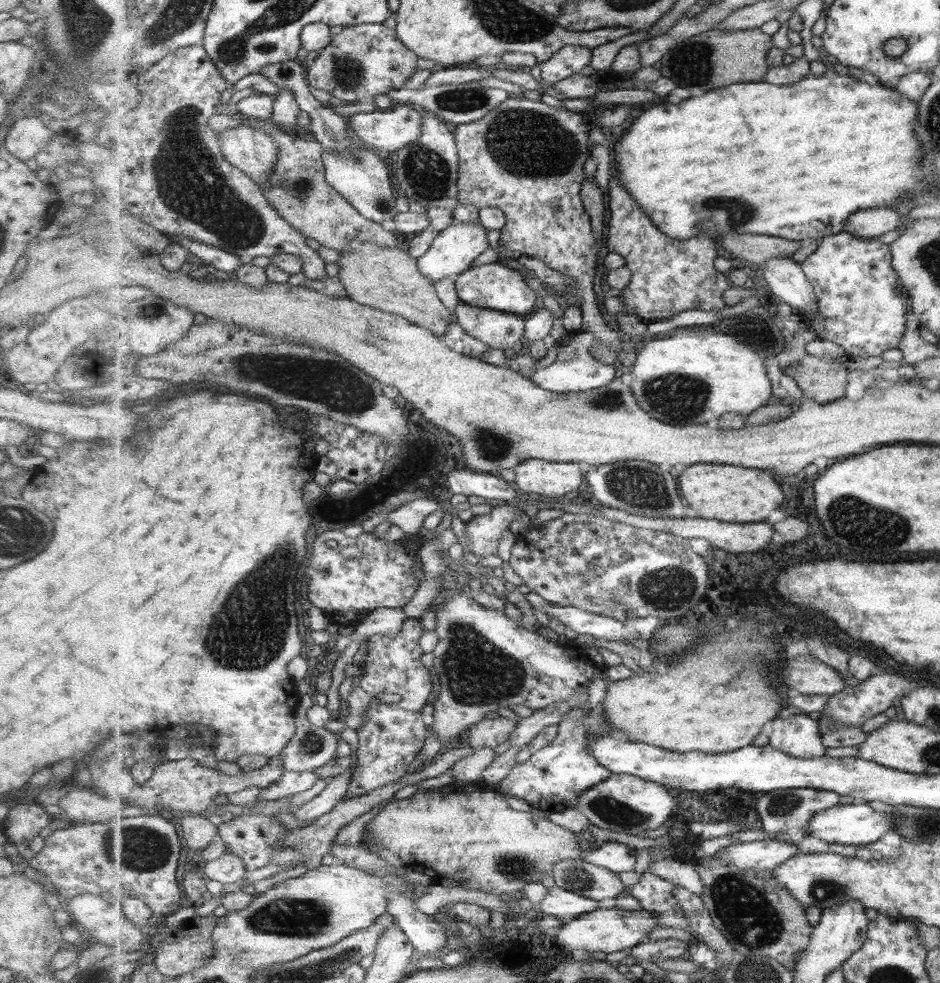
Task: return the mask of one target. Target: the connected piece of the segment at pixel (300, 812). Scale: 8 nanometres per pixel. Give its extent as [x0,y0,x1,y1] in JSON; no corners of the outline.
[294,766,354,822]

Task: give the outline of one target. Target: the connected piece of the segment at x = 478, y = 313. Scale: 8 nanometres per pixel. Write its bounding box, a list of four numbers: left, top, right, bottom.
[454,301,526,352]

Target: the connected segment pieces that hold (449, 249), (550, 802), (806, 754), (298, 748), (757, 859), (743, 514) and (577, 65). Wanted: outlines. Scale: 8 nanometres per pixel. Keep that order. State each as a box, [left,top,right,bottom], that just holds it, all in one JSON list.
[[418,221,489,282],[499,678,613,812],[769,713,827,759],[282,695,339,772],[722,839,797,870],[678,464,786,524],[537,45,592,83]]

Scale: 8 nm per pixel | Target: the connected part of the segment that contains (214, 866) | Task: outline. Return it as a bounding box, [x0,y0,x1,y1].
[203,852,248,884]

